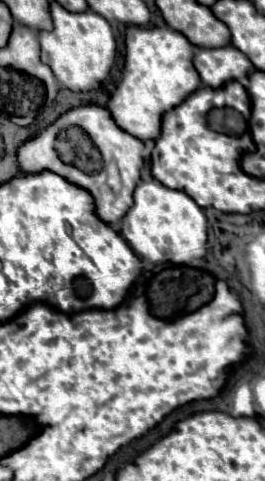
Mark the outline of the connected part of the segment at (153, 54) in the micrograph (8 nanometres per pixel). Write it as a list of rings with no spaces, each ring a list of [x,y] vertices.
[[[130,26],[126,30],[126,64],[122,80],[108,102],[116,124],[144,142],[156,140],[160,136],[162,116],[202,86],[192,58],[194,46],[180,32],[172,28]]]

